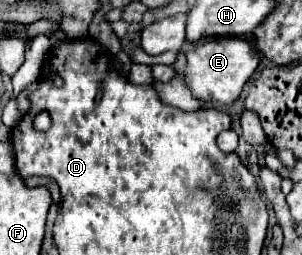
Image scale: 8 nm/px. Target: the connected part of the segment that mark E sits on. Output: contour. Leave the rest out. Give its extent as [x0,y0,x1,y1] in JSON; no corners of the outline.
[185,38,259,104]

